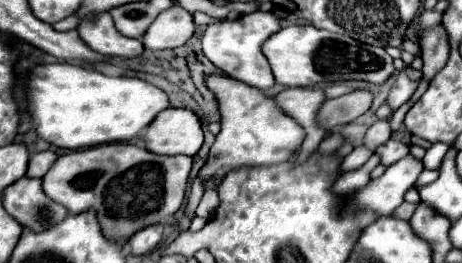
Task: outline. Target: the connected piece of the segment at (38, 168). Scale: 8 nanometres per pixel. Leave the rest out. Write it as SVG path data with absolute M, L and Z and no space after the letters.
M52 151L34 153L34 155L30 157L30 161L28 161L28 171L26 171L26 175L28 175L28 177L42 177L42 175L48 171L48 167L54 163L54 159L56 159L56 153L52 153Z

